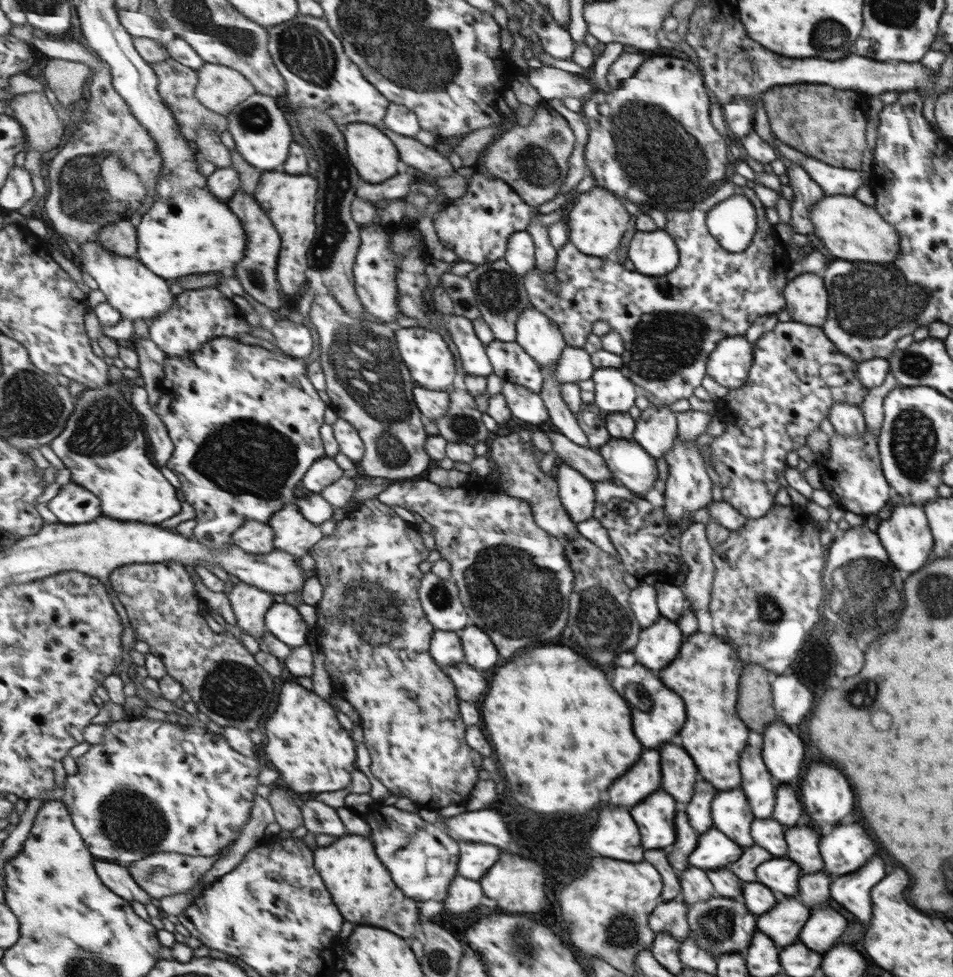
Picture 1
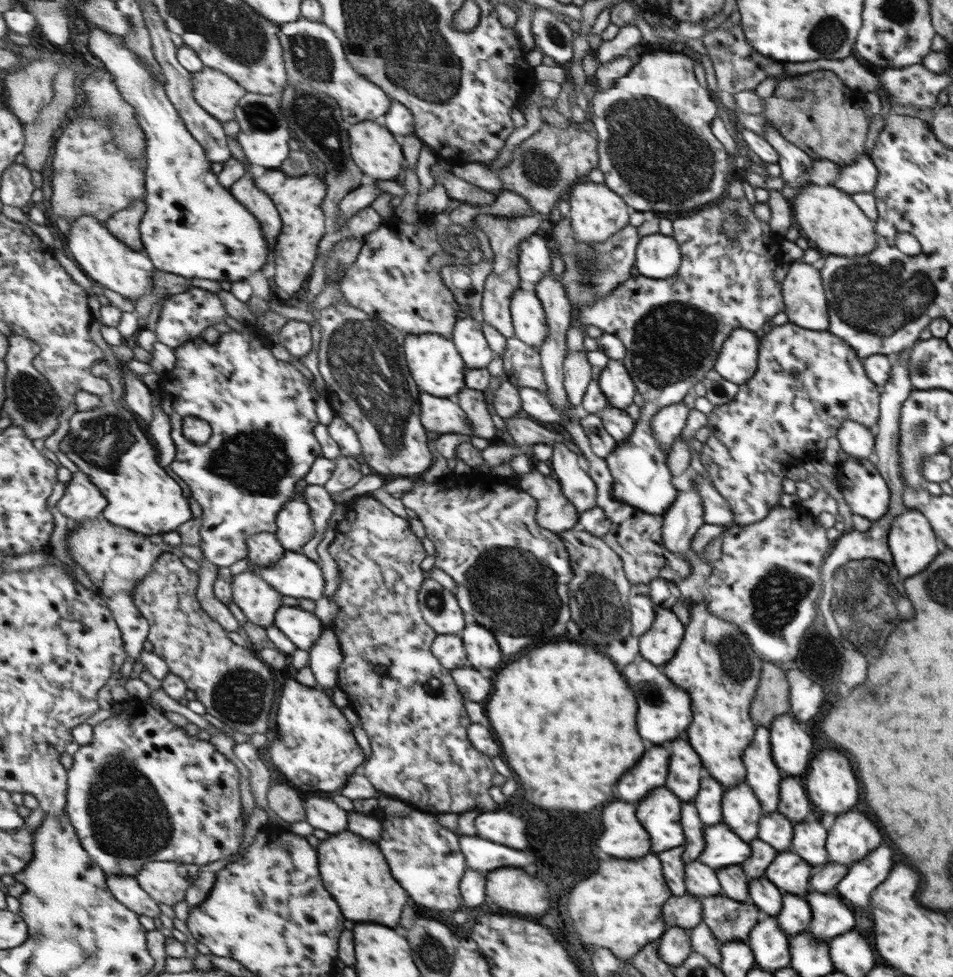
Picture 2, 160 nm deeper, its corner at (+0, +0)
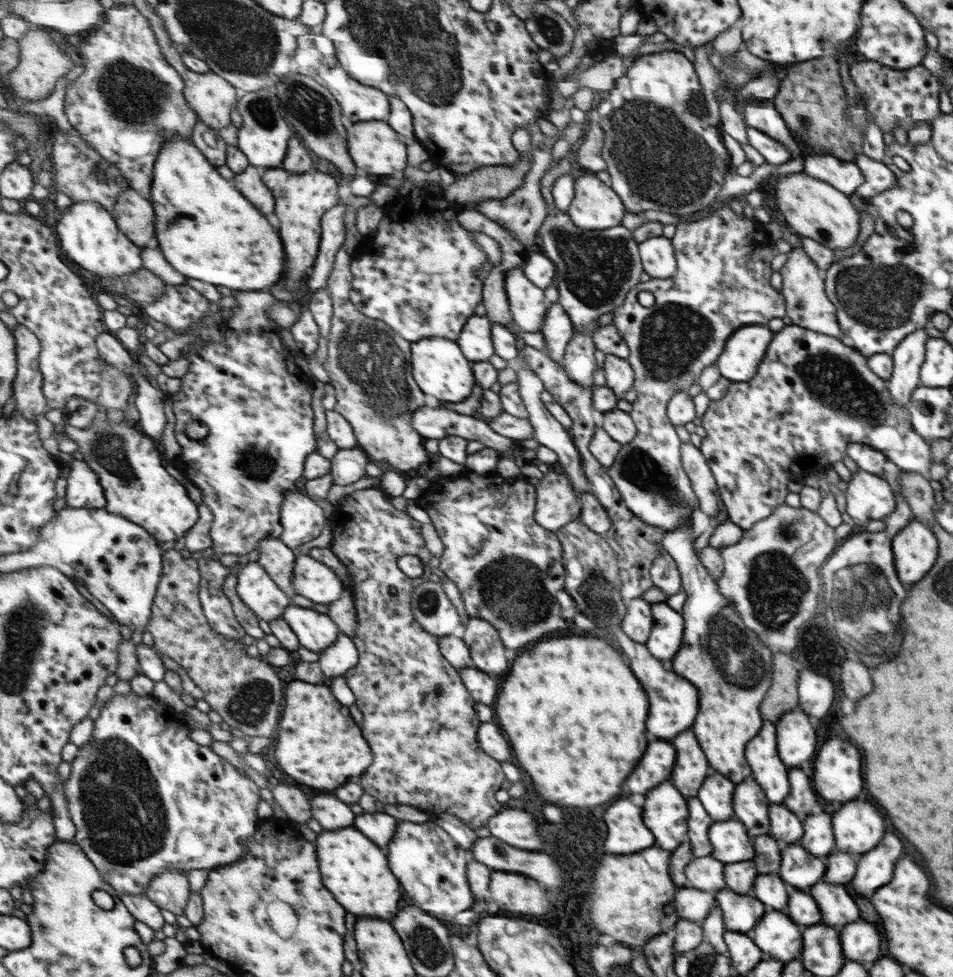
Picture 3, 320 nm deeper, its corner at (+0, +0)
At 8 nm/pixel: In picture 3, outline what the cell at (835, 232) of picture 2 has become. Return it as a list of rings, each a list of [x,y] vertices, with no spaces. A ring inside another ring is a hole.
[[[803,171],[776,178],[774,202],[777,215],[799,237],[811,238],[827,248],[849,248],[863,226],[858,210],[847,195],[825,181],[807,176]]]

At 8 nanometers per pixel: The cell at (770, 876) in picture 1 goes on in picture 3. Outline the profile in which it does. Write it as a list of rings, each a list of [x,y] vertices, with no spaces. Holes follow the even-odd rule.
[[[797,842],[780,847],[781,866],[777,874],[785,884],[791,884],[795,890],[806,892],[811,884],[815,884],[821,876],[825,866],[816,856],[809,854]]]

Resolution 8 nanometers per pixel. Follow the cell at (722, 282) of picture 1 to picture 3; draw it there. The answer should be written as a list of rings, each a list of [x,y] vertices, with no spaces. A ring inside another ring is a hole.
[[[727,204],[718,205],[717,210],[715,210],[711,216],[706,216],[696,222],[678,222],[675,225],[674,235],[671,237],[671,240],[673,248],[676,249],[677,268],[675,274],[664,280],[647,280],[645,282],[639,282],[627,292],[624,302],[619,306],[616,306],[612,312],[609,312],[612,314],[611,323],[613,323],[613,326],[617,329],[617,332],[621,335],[621,338],[625,341],[625,344],[629,349],[626,361],[632,368],[632,389],[635,390],[636,398],[633,402],[630,402],[631,412],[628,413],[628,416],[631,418],[631,421],[636,428],[636,432],[633,440],[621,446],[619,452],[617,452],[613,464],[607,468],[608,476],[612,478],[612,482],[620,493],[623,504],[629,509],[630,513],[633,513],[639,520],[641,520],[641,522],[653,527],[657,526],[657,528],[662,528],[664,531],[675,530],[682,524],[682,522],[690,522],[691,512],[698,506],[698,498],[693,492],[692,484],[688,480],[687,474],[683,472],[684,468],[681,468],[682,462],[679,462],[679,440],[677,440],[677,436],[675,436],[673,426],[669,424],[667,416],[668,400],[671,399],[676,392],[687,391],[691,384],[697,383],[701,371],[703,371],[705,367],[713,365],[719,356],[723,354],[724,344],[731,338],[733,331],[747,325],[765,325],[771,318],[783,318],[783,316],[787,314],[787,306],[784,304],[784,295],[769,286],[769,274],[771,274],[769,260],[774,256],[771,256],[771,248],[769,248],[767,236],[765,236],[763,230],[759,230],[759,226],[757,226],[755,222],[747,220],[747,217],[743,216],[743,214],[741,216],[734,214]],[[641,290],[651,292],[654,298],[652,306],[645,307],[637,303],[637,292],[641,292]]]

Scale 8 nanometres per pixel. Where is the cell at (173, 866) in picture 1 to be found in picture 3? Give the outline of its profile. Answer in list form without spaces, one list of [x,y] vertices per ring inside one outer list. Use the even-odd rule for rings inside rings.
[[[166,868],[165,872],[152,880],[146,894],[162,910],[169,910],[175,915],[186,915],[191,897],[187,871]]]

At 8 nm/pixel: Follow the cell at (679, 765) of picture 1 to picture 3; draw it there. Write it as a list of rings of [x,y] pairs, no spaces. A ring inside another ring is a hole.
[[[691,730],[681,732],[681,736],[673,740],[673,748],[677,748],[677,768],[673,768],[671,784],[677,784],[685,796],[695,796],[697,788],[707,776],[707,760]]]

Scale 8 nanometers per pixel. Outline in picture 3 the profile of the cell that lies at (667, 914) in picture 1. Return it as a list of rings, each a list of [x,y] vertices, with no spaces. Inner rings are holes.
[[[678,887],[675,895],[676,916],[683,920],[701,923],[714,907],[712,892],[695,888]]]

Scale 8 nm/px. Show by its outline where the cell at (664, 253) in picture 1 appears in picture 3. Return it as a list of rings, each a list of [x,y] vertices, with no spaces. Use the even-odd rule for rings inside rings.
[[[647,238],[638,243],[638,255],[645,274],[652,280],[668,279],[675,274],[675,261],[673,249],[667,238]]]

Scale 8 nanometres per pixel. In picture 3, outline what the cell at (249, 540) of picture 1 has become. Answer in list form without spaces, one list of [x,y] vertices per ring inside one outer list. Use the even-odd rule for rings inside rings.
[[[280,538],[262,540],[259,550],[259,564],[267,570],[273,580],[290,598],[297,594],[293,584],[297,552],[289,548]]]

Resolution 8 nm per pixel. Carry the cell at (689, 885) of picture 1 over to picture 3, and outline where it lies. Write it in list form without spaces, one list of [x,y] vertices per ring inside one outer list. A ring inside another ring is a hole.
[[[711,855],[695,857],[685,867],[684,875],[691,888],[714,893],[725,889],[723,867],[724,864]]]

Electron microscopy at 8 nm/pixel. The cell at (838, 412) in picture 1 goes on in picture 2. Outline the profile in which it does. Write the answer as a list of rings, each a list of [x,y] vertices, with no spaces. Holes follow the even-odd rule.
[[[856,421],[843,422],[836,432],[836,438],[841,450],[855,458],[869,459],[874,452],[875,435]]]

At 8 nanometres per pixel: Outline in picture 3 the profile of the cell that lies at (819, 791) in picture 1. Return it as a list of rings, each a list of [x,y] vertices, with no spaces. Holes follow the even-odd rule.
[[[831,736],[823,746],[821,752],[817,752],[817,760],[813,760],[813,788],[817,790],[817,794],[821,798],[825,798],[827,802],[847,802],[853,800],[861,788],[863,788],[863,778],[861,778],[861,762],[859,762],[859,752],[857,748],[839,738],[839,736]]]

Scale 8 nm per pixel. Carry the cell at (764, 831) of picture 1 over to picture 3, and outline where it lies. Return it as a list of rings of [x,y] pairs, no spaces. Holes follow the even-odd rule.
[[[770,804],[768,808],[770,827],[768,832],[779,846],[795,842],[803,836],[801,817],[785,808],[782,804]]]

